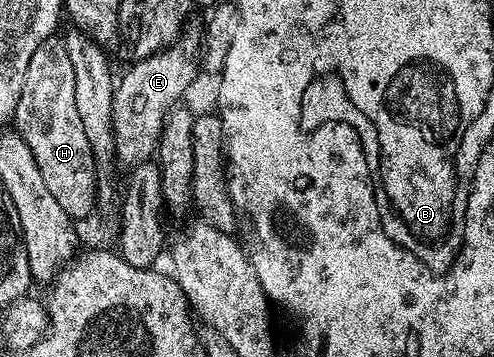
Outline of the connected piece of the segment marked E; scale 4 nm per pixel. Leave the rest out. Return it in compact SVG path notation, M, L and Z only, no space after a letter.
M187 29L170 46L157 50L152 56L139 58L126 75L117 79L112 100L114 121L114 153L119 163L133 168L155 153L158 136L171 110L183 101L194 77L200 74L202 36L196 29Z

